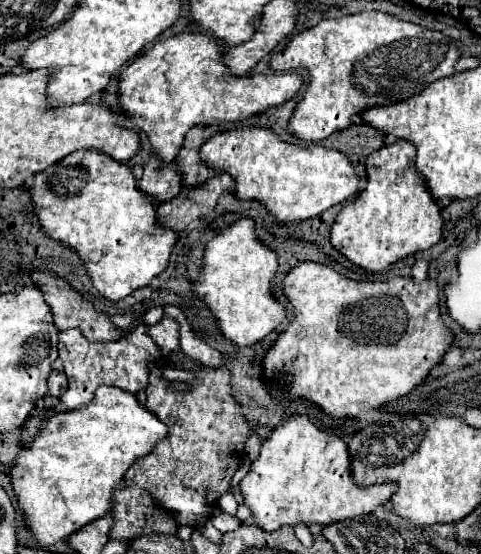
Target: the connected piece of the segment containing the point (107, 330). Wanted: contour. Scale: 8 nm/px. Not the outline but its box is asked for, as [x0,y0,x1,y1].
[32,269,128,341]

